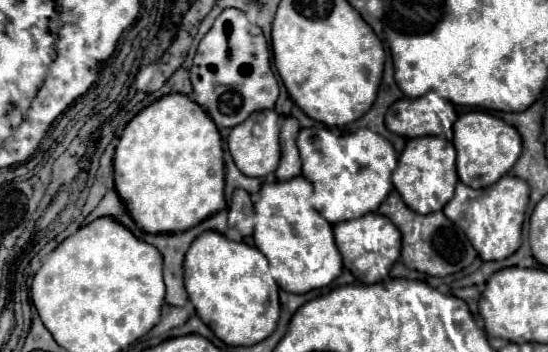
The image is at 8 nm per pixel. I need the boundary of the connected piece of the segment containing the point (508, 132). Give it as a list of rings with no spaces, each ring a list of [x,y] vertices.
[[[471,110],[461,114],[453,124],[453,132],[453,144],[457,150],[457,174],[459,180],[471,188],[487,188],[495,184],[495,180],[513,168],[521,154],[519,132],[489,112]]]

